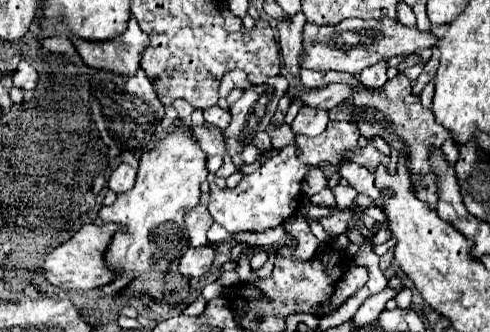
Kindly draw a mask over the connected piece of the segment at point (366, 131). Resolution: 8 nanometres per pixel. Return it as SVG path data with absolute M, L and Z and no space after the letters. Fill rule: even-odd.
M302 69L300 71L300 81L304 83L304 87L308 89L320 89L326 87L328 83L346 83L350 87L356 87L358 91L346 99L346 103L342 103L342 111L330 111L330 121L348 121L354 123L362 137L376 137L380 135L394 151L398 151L398 155L406 157L406 167L410 171L412 181L412 189L414 195L424 201L430 209L436 209L438 203L438 177L432 169L432 165L428 163L430 157L430 147L442 147L442 143L448 139L450 133L446 133L446 129L442 129L442 125L438 125L434 121L434 113L432 109L424 109L420 103L420 97L416 97L412 93L410 81L404 73L398 73L394 79L388 79L382 91L374 91L370 93L368 89L362 89L360 81L350 75L350 73L342 73L342 71L310 71L310 69Z

